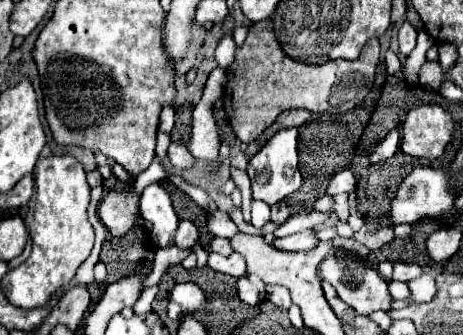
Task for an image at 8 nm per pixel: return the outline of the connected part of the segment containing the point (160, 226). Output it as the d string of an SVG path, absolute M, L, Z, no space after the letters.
M155 182L143 190L139 208L141 208L141 216L153 224L151 242L155 244L155 248L173 246L179 218L173 210L169 194L165 192L165 188L159 182Z

